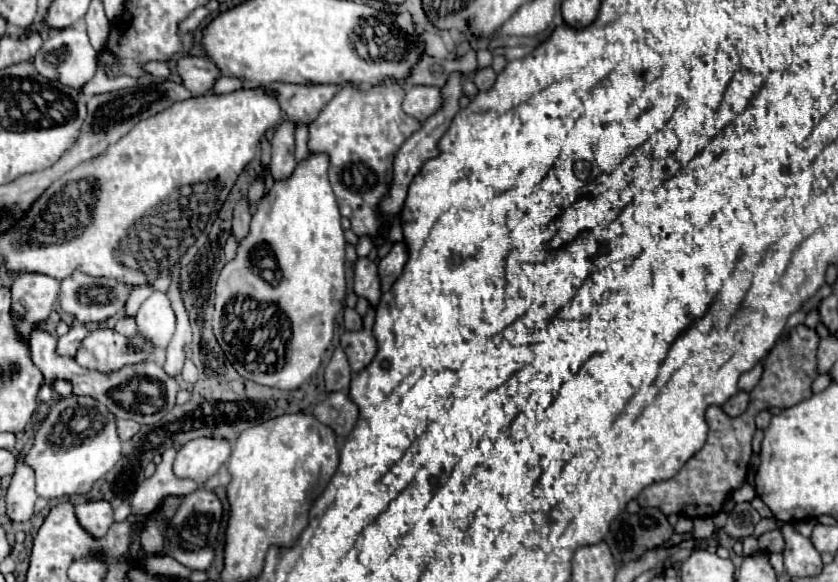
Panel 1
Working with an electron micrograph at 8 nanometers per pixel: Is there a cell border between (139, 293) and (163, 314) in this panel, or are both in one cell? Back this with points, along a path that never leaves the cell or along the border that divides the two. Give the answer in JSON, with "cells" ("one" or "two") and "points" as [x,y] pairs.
{"cells":"two","points":[[134,316],[138,313],[140,306],[156,290]]}

